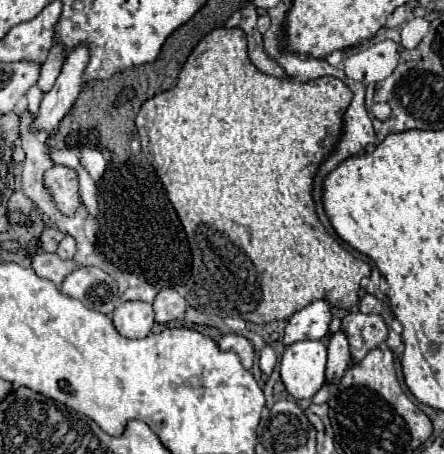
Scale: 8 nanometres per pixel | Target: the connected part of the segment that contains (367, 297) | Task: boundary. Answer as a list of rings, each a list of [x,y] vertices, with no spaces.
[[[364,293],[360,299],[360,311],[362,313],[382,313],[382,301],[370,293]]]

